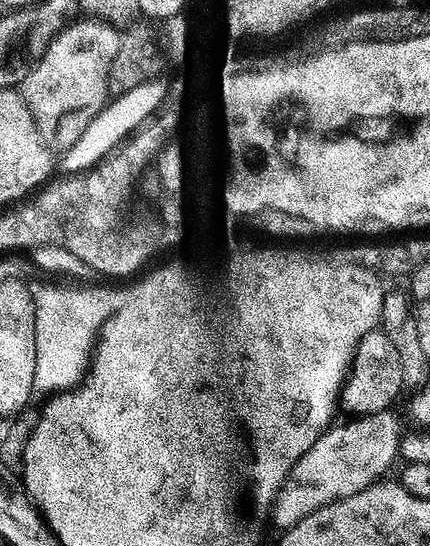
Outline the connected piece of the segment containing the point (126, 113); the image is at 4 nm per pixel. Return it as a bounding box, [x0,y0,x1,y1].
[58,77,169,173]

